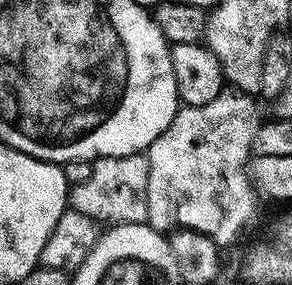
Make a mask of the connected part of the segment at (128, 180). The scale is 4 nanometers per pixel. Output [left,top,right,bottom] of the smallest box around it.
[71,153,151,227]

